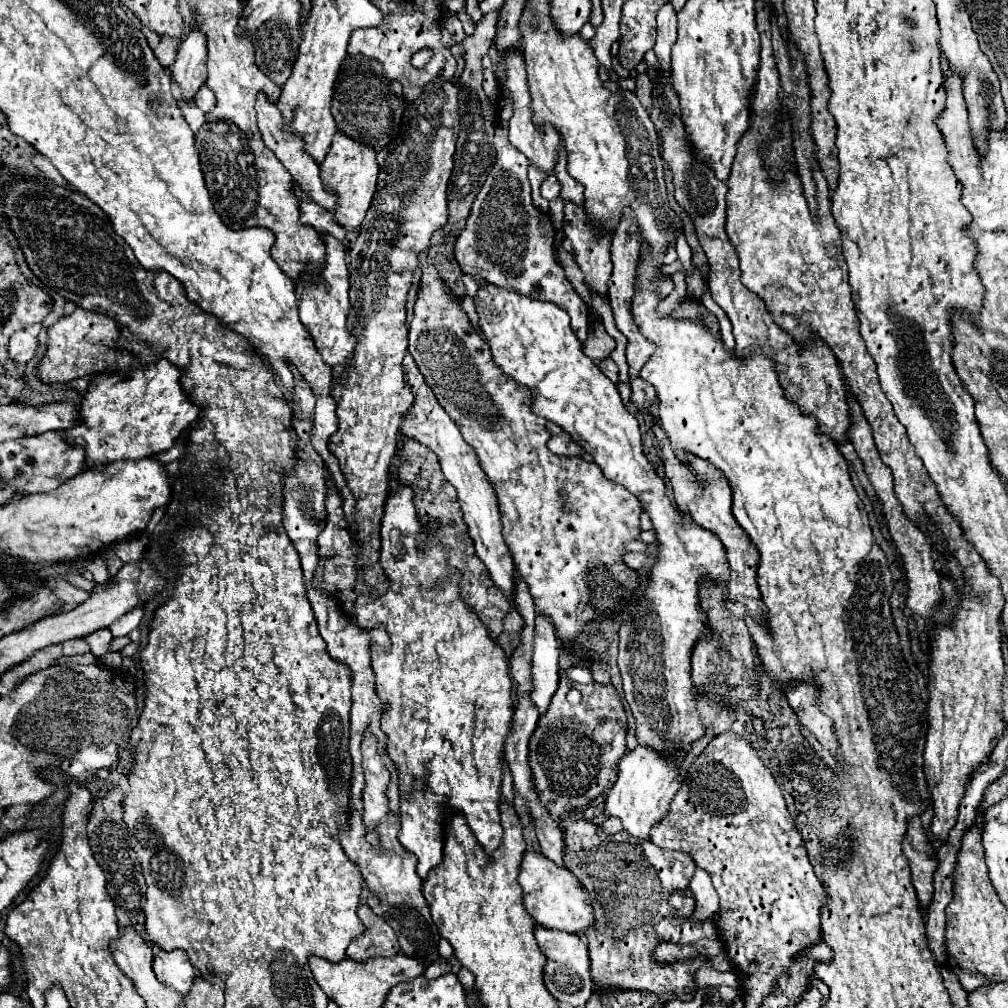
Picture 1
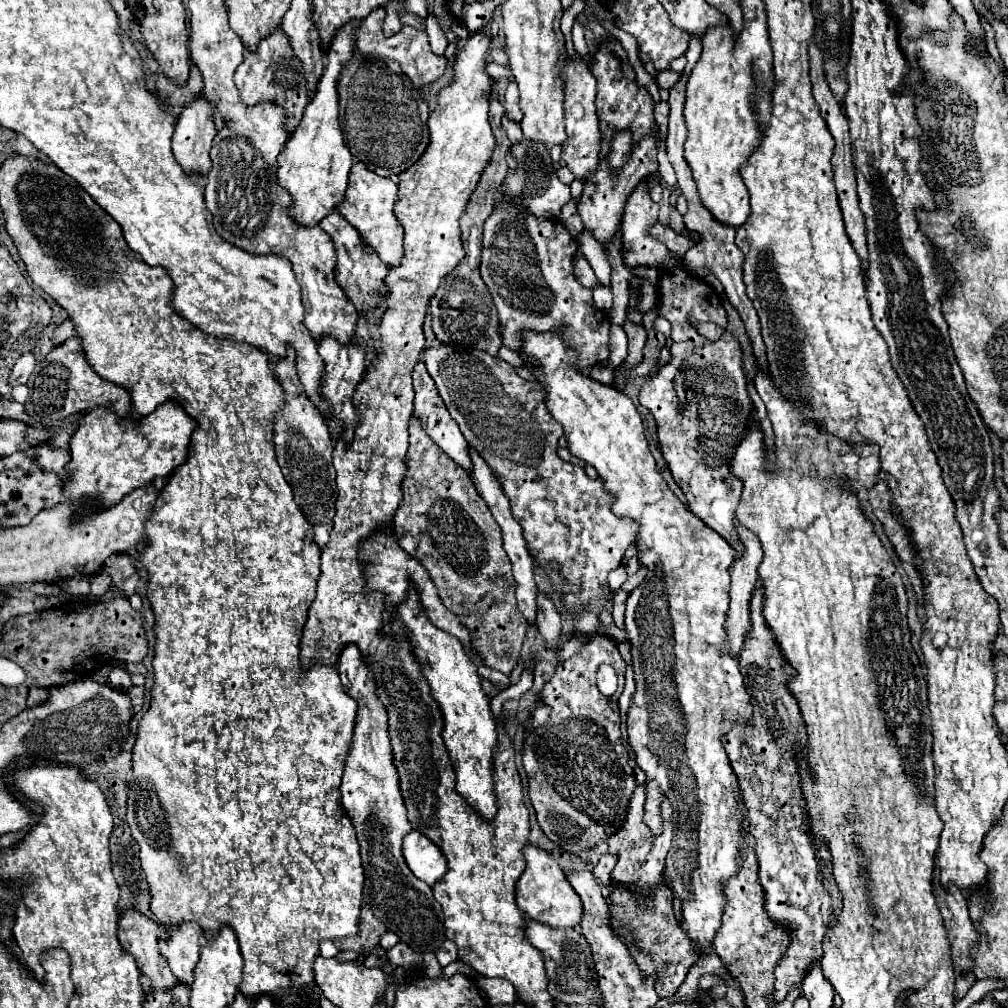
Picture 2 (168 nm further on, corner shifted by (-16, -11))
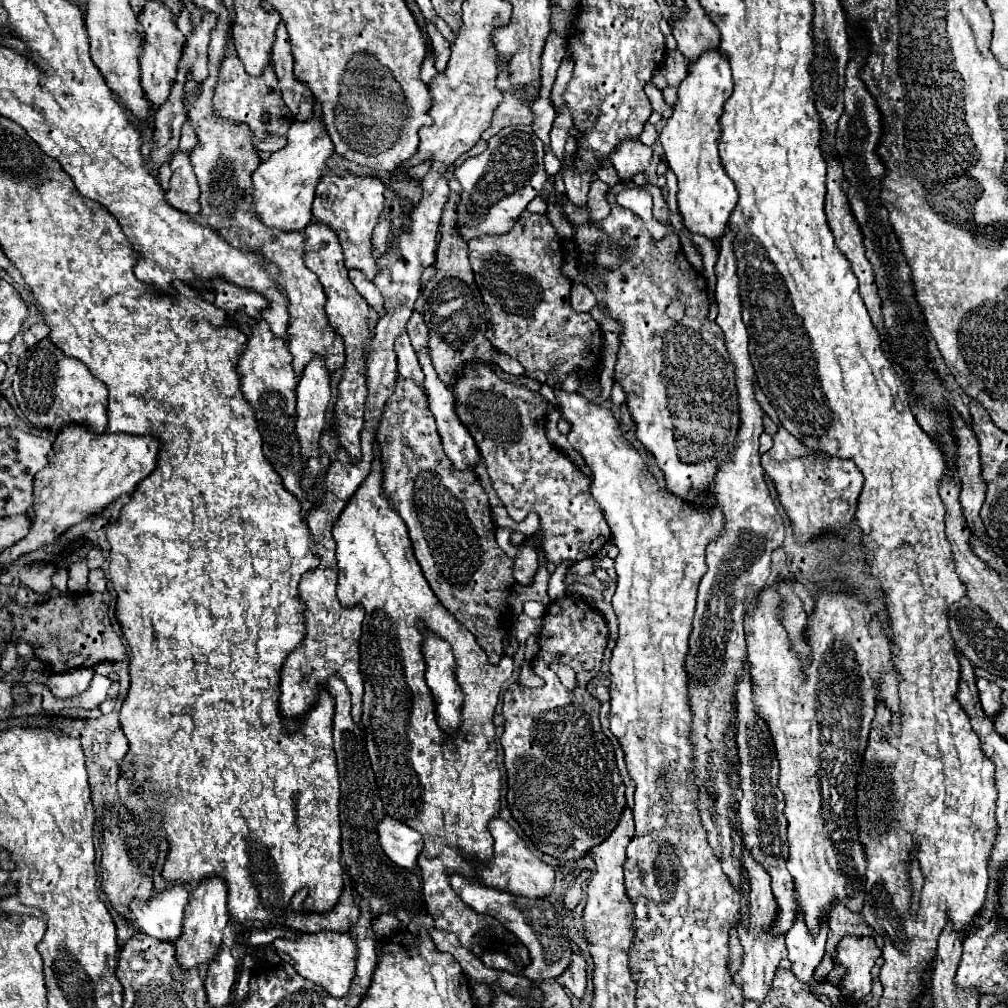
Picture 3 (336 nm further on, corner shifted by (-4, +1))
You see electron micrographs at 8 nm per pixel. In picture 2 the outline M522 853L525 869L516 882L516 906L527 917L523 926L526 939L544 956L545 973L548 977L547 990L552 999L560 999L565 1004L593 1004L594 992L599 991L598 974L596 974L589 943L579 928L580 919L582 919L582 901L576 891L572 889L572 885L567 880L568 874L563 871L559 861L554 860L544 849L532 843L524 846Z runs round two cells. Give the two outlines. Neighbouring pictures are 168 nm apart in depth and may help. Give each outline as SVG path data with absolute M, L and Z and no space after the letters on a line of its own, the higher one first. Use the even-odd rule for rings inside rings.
M528 843L522 849L525 869L516 882L515 900L521 913L527 919L542 922L547 926L560 927L561 929L579 928L582 919L582 901L576 891L572 889L568 874L563 871L559 861L549 856L538 845Z
M527 919L523 930L528 942L544 956L545 973L548 977L547 990L552 999L560 999L569 1005L593 1004L594 992L599 991L598 974L591 948L580 928L561 929Z

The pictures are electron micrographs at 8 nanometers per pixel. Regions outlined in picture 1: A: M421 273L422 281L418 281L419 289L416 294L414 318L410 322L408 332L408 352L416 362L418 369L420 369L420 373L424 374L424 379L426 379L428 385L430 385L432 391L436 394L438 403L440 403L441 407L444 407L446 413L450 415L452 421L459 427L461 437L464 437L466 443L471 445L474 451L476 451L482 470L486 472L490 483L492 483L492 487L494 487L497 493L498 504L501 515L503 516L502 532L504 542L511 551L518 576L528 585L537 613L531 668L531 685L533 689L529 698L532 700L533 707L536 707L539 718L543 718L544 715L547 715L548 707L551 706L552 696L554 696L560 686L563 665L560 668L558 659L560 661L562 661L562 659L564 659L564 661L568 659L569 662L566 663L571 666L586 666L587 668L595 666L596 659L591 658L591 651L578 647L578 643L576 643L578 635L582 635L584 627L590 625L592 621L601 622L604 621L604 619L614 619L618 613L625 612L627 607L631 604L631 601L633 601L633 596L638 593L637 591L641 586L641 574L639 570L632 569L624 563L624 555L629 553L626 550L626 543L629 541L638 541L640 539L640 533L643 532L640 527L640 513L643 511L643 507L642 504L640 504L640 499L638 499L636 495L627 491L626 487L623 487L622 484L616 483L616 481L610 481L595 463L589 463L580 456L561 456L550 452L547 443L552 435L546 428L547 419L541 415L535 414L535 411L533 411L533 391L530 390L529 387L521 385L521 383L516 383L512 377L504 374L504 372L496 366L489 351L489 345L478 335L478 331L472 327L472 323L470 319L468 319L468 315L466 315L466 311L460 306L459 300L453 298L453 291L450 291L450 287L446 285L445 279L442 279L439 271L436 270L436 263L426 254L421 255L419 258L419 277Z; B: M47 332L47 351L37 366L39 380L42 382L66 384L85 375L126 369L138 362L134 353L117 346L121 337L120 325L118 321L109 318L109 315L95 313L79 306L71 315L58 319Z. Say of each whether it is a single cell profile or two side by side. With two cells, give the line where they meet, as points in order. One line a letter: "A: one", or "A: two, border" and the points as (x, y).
A: two, border (537, 614), (542, 614), (552, 624), (562, 658)
B: one

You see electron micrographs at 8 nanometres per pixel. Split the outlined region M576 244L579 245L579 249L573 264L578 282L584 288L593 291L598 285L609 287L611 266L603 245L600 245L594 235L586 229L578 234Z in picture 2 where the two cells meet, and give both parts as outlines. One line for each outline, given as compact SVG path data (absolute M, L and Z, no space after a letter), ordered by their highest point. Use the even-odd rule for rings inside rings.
M586 229L578 234L576 244L579 245L582 255L586 257L593 272L596 273L600 285L609 287L611 284L611 266L603 245L600 245L600 242L594 238L594 235Z
M577 250L574 264L574 274L578 282L587 288L593 290L596 286L600 285L600 281L596 277L596 273L593 272L590 267L590 263L586 260L586 257L582 255L581 250Z

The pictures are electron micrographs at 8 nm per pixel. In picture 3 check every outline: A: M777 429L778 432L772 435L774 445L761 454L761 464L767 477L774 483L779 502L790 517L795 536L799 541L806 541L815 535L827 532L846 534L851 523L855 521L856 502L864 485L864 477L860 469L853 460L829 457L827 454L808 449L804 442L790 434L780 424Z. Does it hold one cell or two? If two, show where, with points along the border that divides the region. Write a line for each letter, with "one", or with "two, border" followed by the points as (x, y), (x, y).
A: one

